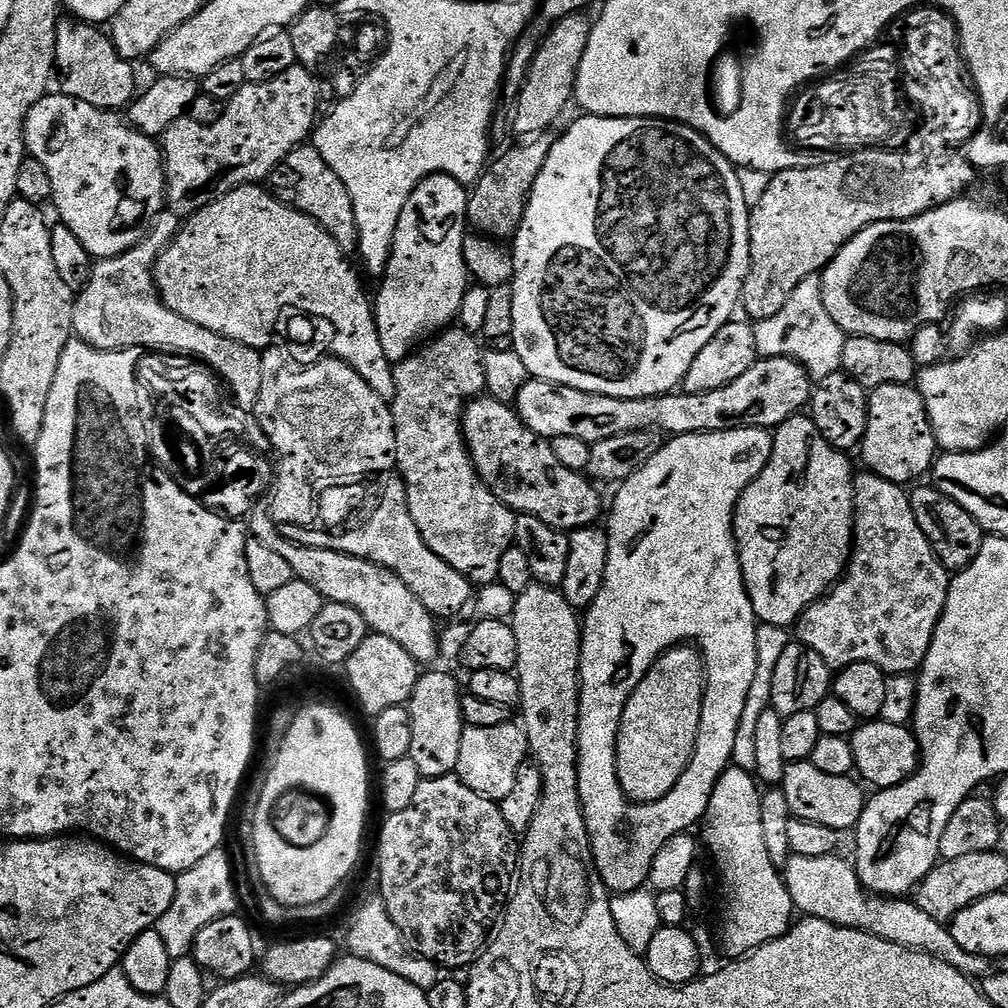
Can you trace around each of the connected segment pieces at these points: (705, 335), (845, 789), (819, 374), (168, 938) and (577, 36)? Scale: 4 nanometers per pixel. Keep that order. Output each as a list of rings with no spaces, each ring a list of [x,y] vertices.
[[[584,114],[581,117],[581,120],[574,121],[560,137],[557,135],[553,139],[552,149],[548,151],[546,162],[534,182],[532,193],[528,196],[528,205],[524,211],[524,217],[514,237],[516,245],[511,245],[510,248],[512,254],[510,287],[514,294],[514,330],[510,344],[524,364],[525,373],[529,377],[549,380],[552,384],[570,386],[583,392],[593,392],[594,394],[613,396],[623,400],[644,400],[648,396],[663,396],[671,393],[683,381],[686,370],[690,370],[690,362],[694,362],[694,358],[698,358],[698,350],[702,350],[702,346],[706,346],[706,342],[710,342],[710,338],[714,338],[714,334],[718,334],[718,330],[722,330],[722,326],[726,326],[729,320],[733,319],[735,312],[732,311],[735,308],[737,311],[740,304],[740,295],[746,282],[746,274],[750,270],[750,226],[748,225],[750,206],[746,202],[746,198],[742,198],[742,186],[738,186],[736,168],[702,133],[695,132],[692,128],[687,128],[684,124],[677,124],[671,120],[646,116],[589,116]]]
[[[811,762],[789,763],[784,770],[782,787],[795,819],[822,822],[822,826],[830,826],[841,834],[847,833],[847,828],[848,831],[855,829],[864,812],[865,789],[852,776],[822,774],[822,770],[818,770],[818,766],[814,766]]]
[[[808,276],[790,294],[786,306],[778,310],[770,318],[759,321],[756,329],[756,351],[761,357],[785,356],[799,362],[808,371],[813,381],[826,378],[830,374],[841,371],[842,346],[846,334],[826,314],[822,302],[822,290],[820,289],[820,276]]]
[[[223,847],[214,849],[206,854],[206,858],[202,858],[202,862],[198,862],[198,866],[190,866],[190,870],[176,876],[174,902],[170,902],[170,910],[162,914],[158,925],[162,941],[166,944],[166,954],[172,960],[189,955],[192,945],[196,943],[196,936],[206,930],[210,922],[231,916],[237,911],[236,888],[232,885],[232,864],[224,851]]]
[[[573,14],[564,16],[561,20],[551,25],[552,33],[543,41],[539,41],[532,64],[528,68],[528,76],[520,91],[520,96],[514,102],[516,117],[512,120],[512,128],[520,135],[520,138],[536,138],[549,131],[548,127],[564,112],[564,107],[573,103],[576,95],[576,79],[578,78],[578,66],[582,66],[582,54],[586,54],[586,42],[592,33],[593,21],[587,20],[587,15]]]

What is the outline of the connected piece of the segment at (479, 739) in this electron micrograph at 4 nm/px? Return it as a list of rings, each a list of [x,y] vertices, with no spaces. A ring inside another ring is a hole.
[[[509,722],[502,726],[465,727],[462,734],[462,750],[458,753],[458,766],[455,775],[487,800],[499,802],[510,794],[518,770],[529,759],[528,735],[519,723]]]

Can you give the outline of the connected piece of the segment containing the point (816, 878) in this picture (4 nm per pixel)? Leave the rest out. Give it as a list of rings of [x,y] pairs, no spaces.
[[[840,854],[823,856],[822,858],[802,858],[801,856],[791,855],[783,865],[782,875],[784,885],[790,890],[793,909],[797,913],[804,912],[800,914],[805,917],[813,920],[825,920],[843,928],[857,928],[859,932],[869,932],[870,935],[882,938],[886,942],[894,942],[898,946],[906,946],[919,952],[925,952],[950,966],[954,966],[954,970],[958,970],[969,978],[983,977],[989,971],[989,957],[975,956],[966,950],[962,950],[962,946],[958,946],[958,942],[954,942],[952,929],[945,921],[930,918],[930,914],[926,914],[926,910],[922,910],[911,899],[885,898],[869,892],[867,888],[862,886],[855,867],[849,861],[847,864],[840,857]]]

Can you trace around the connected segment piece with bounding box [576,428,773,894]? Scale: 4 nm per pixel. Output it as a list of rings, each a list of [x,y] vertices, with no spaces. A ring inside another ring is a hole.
[[[735,428],[725,432],[673,436],[629,480],[617,487],[620,489],[616,492],[616,501],[606,523],[606,578],[602,590],[598,590],[598,598],[594,598],[582,620],[576,743],[578,794],[584,825],[592,843],[592,857],[598,874],[613,893],[635,892],[645,887],[654,854],[658,854],[670,838],[687,833],[703,821],[718,778],[732,764],[734,734],[758,666],[758,621],[742,578],[740,556],[736,552],[736,504],[768,464],[772,437],[773,433],[766,428]],[[685,642],[695,645],[704,657],[706,673],[696,749],[670,794],[649,804],[633,804],[616,780],[616,730],[620,727],[630,694],[647,674],[649,666],[663,652]]]

